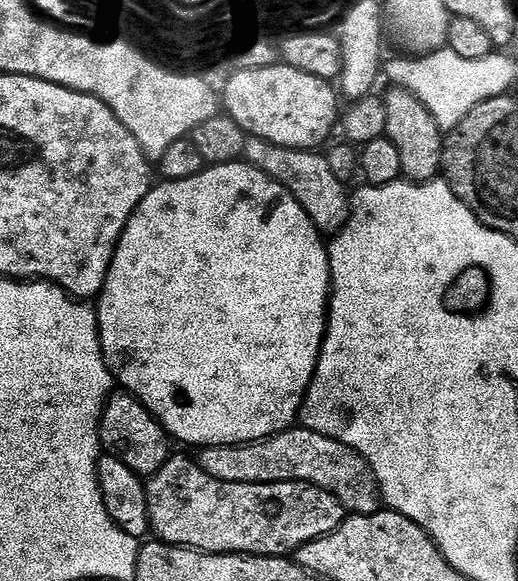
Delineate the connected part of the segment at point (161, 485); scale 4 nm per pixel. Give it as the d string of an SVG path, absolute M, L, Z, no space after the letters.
M173 454L158 469L158 473L147 480L148 512L151 530L161 543L175 547L191 547L194 551L206 551L210 555L274 555L291 556L299 547L334 533L342 525L346 512L342 501L324 487L309 483L231 483L220 481L206 473L195 458Z

